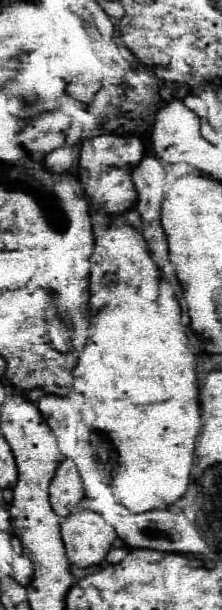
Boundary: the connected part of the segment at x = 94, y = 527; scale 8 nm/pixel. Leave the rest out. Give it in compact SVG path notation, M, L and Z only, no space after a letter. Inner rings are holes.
M75 508L63 520L63 540L67 556L77 566L93 566L105 558L115 540L115 530L93 510Z

